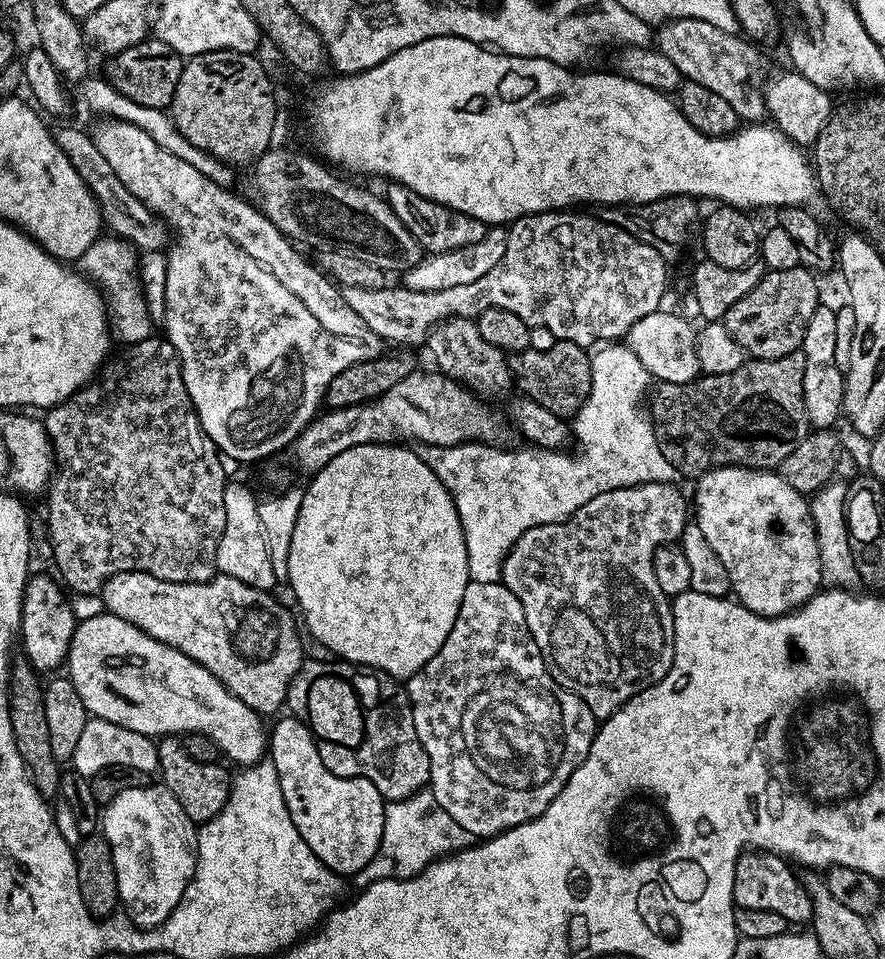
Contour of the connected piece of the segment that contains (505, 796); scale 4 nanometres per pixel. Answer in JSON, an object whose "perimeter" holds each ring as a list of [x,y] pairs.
{"perimeter":[[[503,582],[468,583],[466,594],[462,594],[462,606],[458,610],[458,618],[454,618],[454,626],[446,642],[442,642],[442,650],[438,650],[438,654],[434,654],[434,658],[430,658],[430,662],[426,662],[422,670],[418,670],[418,674],[408,677],[406,693],[408,701],[412,703],[414,730],[430,758],[428,775],[430,791],[434,794],[438,806],[442,806],[442,810],[446,810],[446,814],[450,814],[450,818],[454,818],[454,822],[458,822],[458,826],[468,831],[469,837],[472,838],[491,838],[514,826],[522,826],[522,822],[530,822],[538,818],[538,814],[542,814],[546,806],[550,806],[550,802],[558,798],[570,774],[574,774],[576,767],[588,757],[592,740],[596,737],[598,727],[596,715],[588,709],[586,702],[582,702],[580,696],[568,692],[548,673],[542,654],[526,626],[526,614],[522,610],[522,602],[514,598],[512,591]]]}

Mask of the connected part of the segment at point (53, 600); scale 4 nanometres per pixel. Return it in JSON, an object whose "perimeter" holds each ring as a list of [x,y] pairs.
{"perimeter":[[[42,574],[31,575],[24,586],[24,596],[21,600],[20,643],[22,642],[24,646],[25,659],[28,659],[38,672],[52,670],[65,663],[68,657],[69,644],[73,640],[74,630],[78,623],[78,616],[75,616],[62,592],[63,587],[54,578],[53,580]]]}

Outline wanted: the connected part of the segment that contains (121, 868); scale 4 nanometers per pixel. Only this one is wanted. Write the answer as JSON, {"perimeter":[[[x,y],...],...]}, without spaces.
{"perimeter":[[[163,786],[122,790],[102,808],[102,835],[114,854],[119,903],[138,928],[157,928],[182,902],[198,855],[198,828]]]}

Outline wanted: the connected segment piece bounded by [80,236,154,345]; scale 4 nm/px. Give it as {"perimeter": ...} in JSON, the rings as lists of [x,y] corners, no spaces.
{"perimeter":[[[114,236],[99,237],[80,259],[83,273],[92,279],[97,288],[104,293],[110,309],[110,324],[125,345],[137,344],[153,335],[152,312],[148,309],[148,300],[144,297],[145,285],[140,283],[139,263],[133,247]]]}

